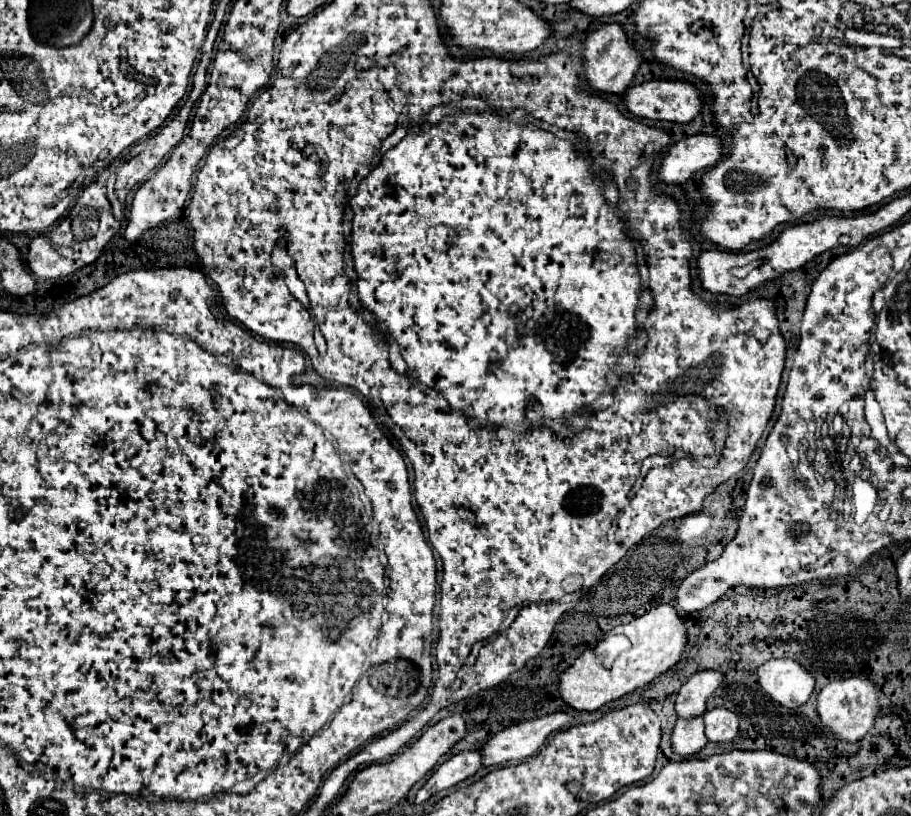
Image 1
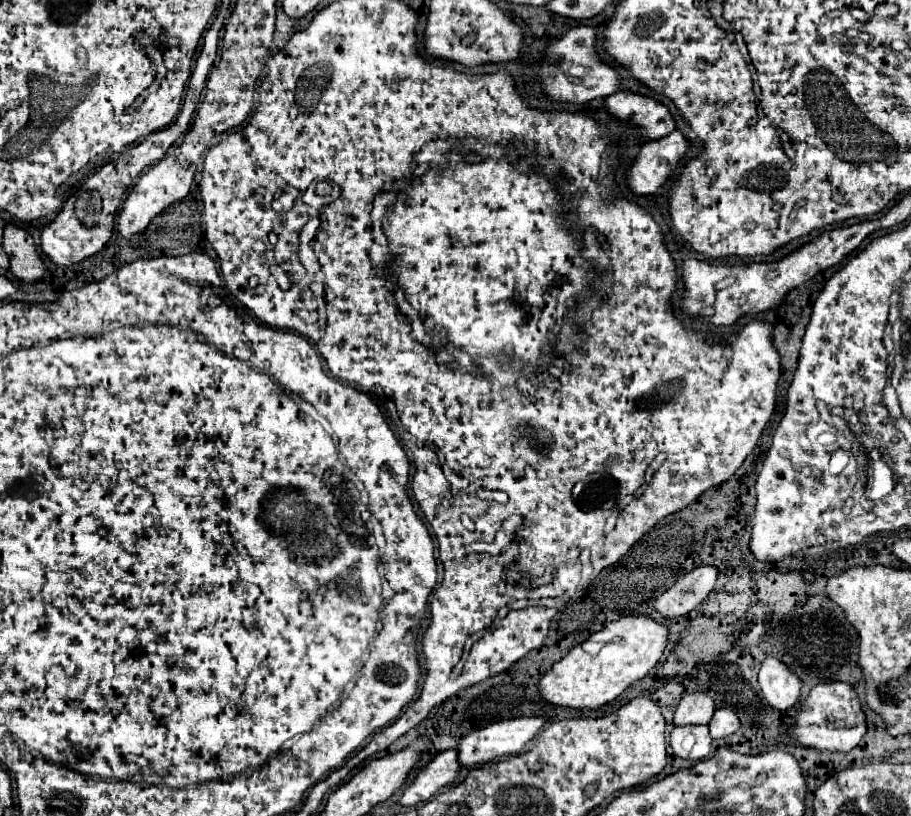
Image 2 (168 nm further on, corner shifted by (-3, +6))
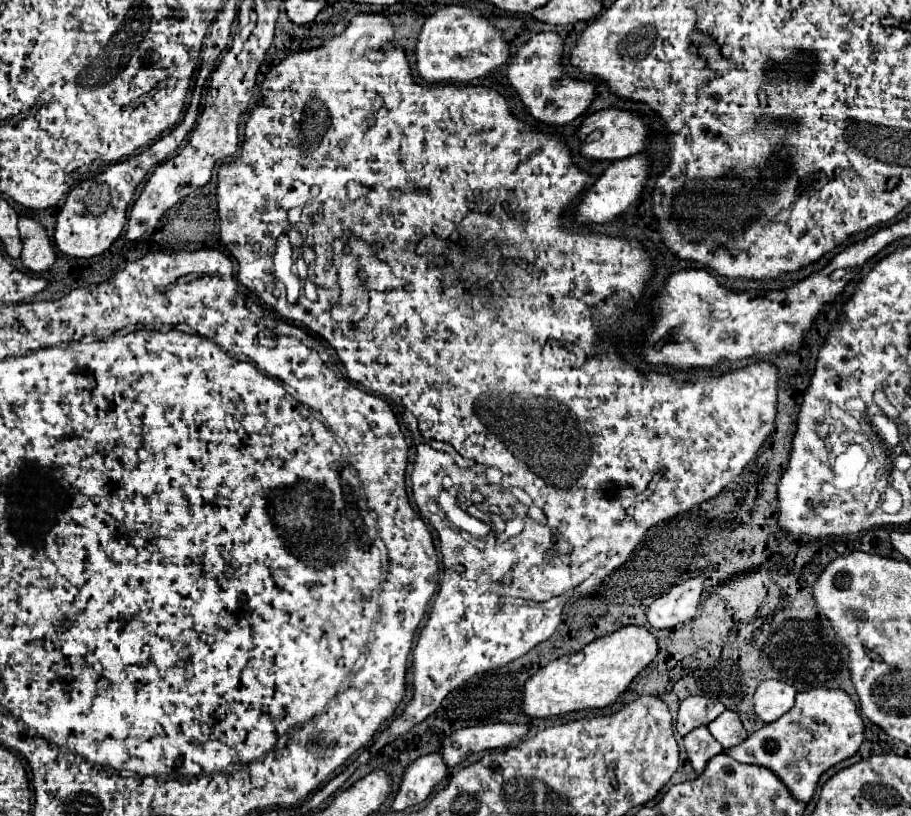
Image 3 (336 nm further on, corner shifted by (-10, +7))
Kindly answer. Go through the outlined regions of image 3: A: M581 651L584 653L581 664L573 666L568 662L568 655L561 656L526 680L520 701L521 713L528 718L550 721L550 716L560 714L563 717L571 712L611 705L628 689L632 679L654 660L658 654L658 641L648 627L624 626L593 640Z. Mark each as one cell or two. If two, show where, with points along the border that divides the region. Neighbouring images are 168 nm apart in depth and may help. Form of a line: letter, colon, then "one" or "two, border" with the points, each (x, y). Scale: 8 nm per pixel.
A: one

